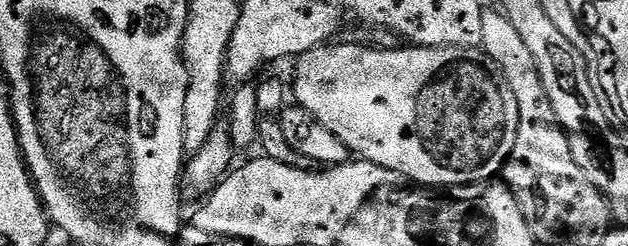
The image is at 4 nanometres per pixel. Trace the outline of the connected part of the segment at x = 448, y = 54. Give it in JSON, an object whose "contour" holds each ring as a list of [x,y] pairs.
{"contour":[[[329,42],[318,45],[313,51],[299,56],[296,63],[296,99],[299,106],[305,107],[312,118],[316,119],[330,133],[334,133],[348,147],[353,156],[361,160],[382,165],[391,171],[406,176],[423,187],[457,187],[467,183],[492,181],[503,172],[504,163],[514,149],[514,141],[518,137],[518,100],[514,97],[514,89],[506,81],[495,63],[480,47],[414,47],[400,45],[397,51],[379,51],[376,47],[359,47],[356,43]]]}

